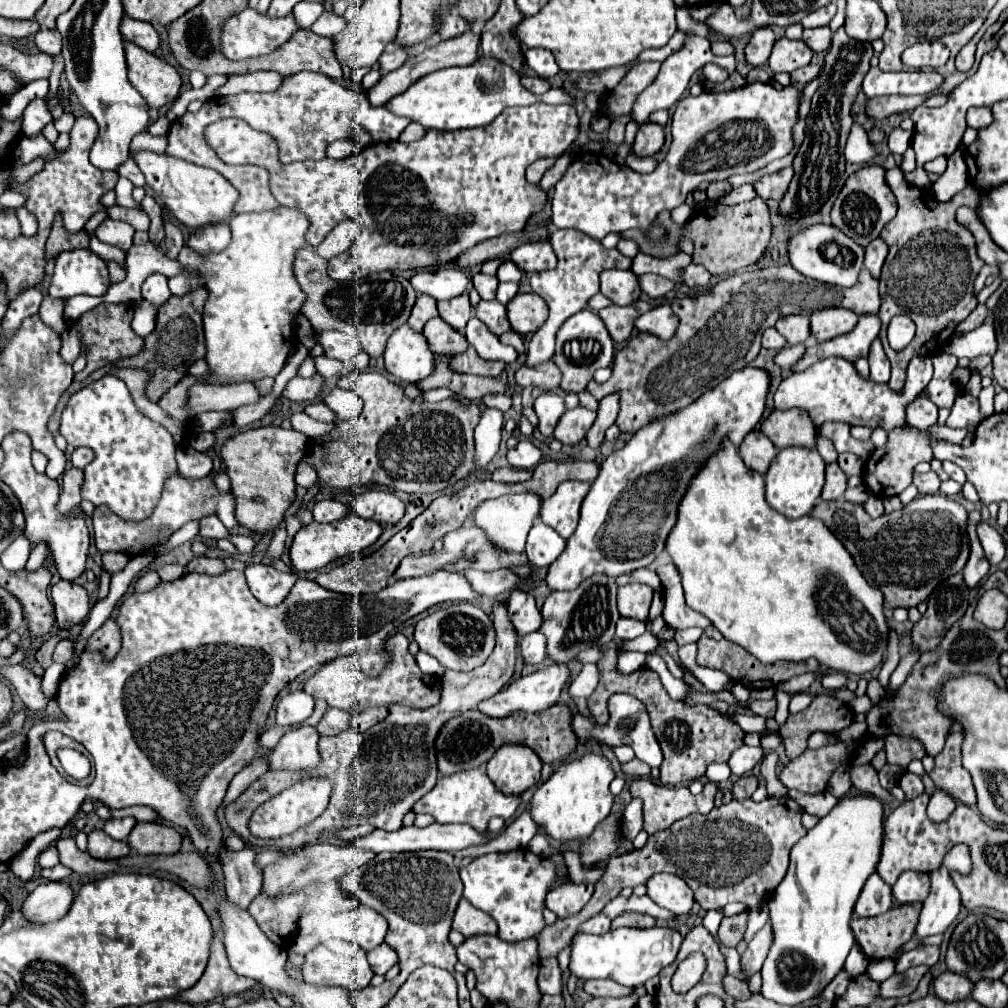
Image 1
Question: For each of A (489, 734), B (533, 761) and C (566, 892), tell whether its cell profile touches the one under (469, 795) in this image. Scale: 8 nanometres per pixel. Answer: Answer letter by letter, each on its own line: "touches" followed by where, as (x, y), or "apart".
A: touches (462, 771)
B: touches (496, 786)
C: apart

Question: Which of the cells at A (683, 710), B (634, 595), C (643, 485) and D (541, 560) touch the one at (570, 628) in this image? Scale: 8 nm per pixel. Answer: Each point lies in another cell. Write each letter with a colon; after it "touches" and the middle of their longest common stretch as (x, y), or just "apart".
A: touches (607, 645)
B: touches (617, 603)
C: touches (584, 580)
D: apart

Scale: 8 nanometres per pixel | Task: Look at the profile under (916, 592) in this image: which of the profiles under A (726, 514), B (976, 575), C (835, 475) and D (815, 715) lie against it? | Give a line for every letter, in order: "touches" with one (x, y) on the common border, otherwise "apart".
A: touches (853, 558)
B: touches (966, 563)
C: touches (830, 500)
D: apart

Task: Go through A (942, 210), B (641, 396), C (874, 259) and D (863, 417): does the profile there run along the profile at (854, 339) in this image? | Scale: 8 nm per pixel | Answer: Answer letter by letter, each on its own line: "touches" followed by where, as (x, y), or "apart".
A: touches (879, 325)
B: touches (869, 313)
C: apart
D: touches (817, 361)

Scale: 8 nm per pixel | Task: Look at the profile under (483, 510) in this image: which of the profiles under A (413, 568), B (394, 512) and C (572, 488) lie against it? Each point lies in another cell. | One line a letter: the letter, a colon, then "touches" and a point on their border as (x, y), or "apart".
A: touches (492, 542)
B: apart
C: touches (540, 508)

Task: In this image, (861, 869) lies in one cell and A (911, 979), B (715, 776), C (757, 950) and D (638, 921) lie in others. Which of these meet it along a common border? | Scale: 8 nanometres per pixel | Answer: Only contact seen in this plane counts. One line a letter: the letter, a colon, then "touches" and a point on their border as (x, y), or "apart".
A: apart
B: apart
C: touches (770, 945)
D: apart

